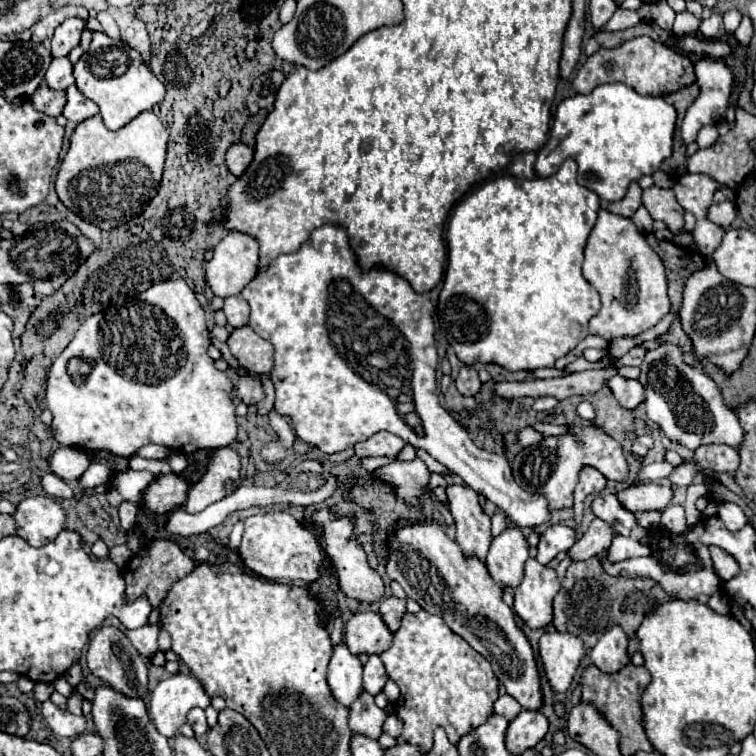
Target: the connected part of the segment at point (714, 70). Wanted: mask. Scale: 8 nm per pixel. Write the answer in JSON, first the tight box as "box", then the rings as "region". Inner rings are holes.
{"box":[679,58,733,144],"region":[[[701,58],[695,62],[695,82],[699,86],[699,96],[691,102],[681,122],[679,134],[683,144],[691,144],[697,132],[707,124],[717,124],[719,116],[725,116],[727,102],[733,86],[733,72],[713,58]]]}

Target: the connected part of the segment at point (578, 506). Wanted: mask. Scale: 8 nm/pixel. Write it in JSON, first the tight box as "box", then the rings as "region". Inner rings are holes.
{"box":[575,466,605,526],"region":[[[583,466],[581,474],[579,474],[579,482],[575,488],[575,523],[579,526],[581,523],[581,512],[583,512],[583,500],[589,494],[597,494],[605,488],[605,478],[603,474],[599,474],[599,470],[595,470],[593,466]]]}

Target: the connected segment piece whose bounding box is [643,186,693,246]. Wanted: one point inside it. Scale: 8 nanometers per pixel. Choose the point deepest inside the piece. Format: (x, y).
(661, 202)

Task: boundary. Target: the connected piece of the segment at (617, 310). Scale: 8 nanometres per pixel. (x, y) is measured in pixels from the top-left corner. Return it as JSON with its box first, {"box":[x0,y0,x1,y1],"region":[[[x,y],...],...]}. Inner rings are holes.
{"box":[583,208,671,340],"region":[[[601,208],[597,214],[597,222],[585,246],[583,274],[601,296],[601,310],[595,318],[591,318],[589,334],[597,334],[605,340],[619,336],[639,336],[647,328],[655,326],[671,308],[661,258],[655,254],[655,250],[651,250],[645,236],[629,218],[611,214],[609,210]],[[627,282],[635,286],[635,302],[631,302],[625,292]]]}

